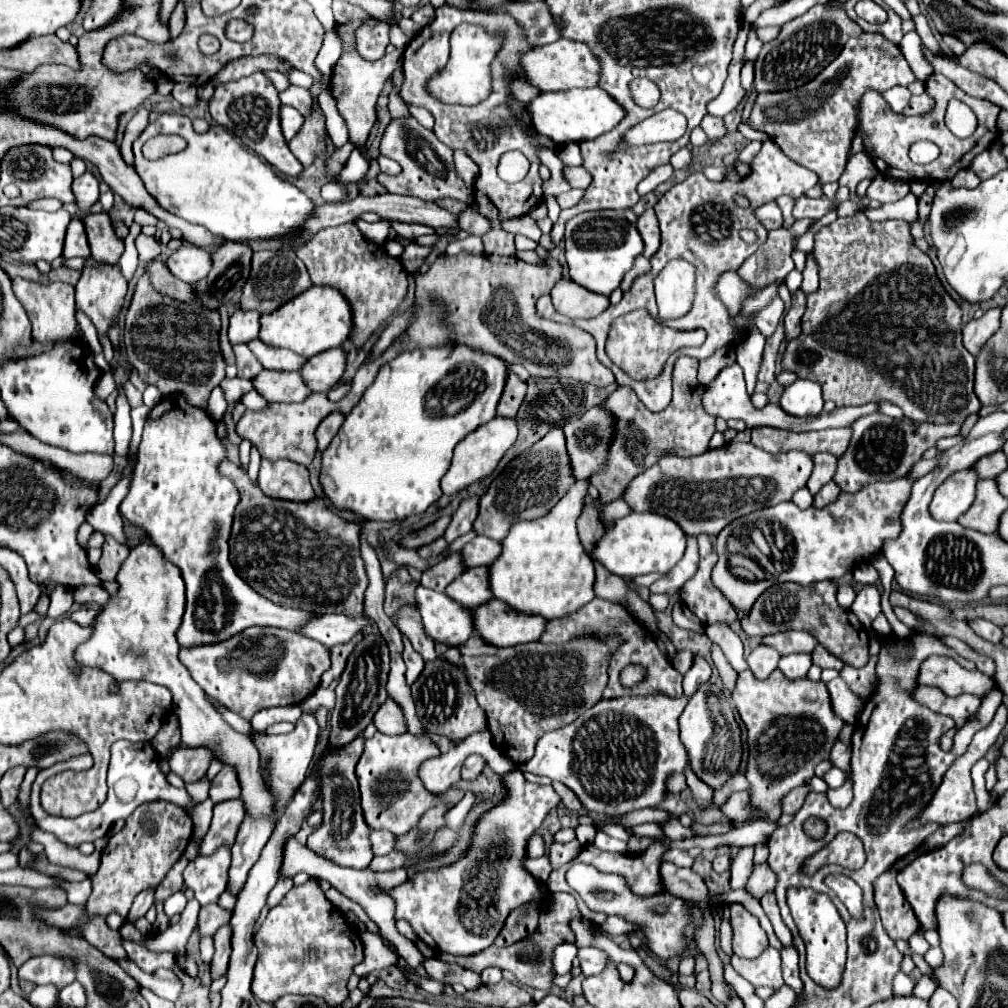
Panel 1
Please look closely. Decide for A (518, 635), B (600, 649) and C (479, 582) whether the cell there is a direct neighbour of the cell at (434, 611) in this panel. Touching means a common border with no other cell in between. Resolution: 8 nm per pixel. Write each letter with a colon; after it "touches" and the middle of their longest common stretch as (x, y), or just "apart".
A: touches (473, 621)
B: touches (467, 639)
C: touches (457, 601)

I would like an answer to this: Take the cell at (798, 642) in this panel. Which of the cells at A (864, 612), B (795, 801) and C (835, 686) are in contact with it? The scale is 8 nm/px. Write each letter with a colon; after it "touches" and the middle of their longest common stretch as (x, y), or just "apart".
A: apart
B: apart
C: apart

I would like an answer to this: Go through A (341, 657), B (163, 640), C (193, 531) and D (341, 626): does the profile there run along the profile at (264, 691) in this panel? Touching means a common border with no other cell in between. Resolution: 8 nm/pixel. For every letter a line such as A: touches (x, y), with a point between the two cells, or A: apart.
A: touches (327, 669)
B: touches (190, 673)
C: touches (240, 632)
D: touches (316, 640)

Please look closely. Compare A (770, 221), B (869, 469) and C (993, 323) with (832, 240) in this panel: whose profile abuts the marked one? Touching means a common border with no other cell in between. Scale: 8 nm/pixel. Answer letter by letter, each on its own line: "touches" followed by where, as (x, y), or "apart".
A: apart
B: touches (932, 422)
C: touches (963, 345)

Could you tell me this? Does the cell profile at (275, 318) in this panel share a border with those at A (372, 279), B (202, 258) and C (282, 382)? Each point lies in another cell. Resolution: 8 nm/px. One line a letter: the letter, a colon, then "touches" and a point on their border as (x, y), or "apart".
A: touches (347, 302)
B: apart
C: apart

